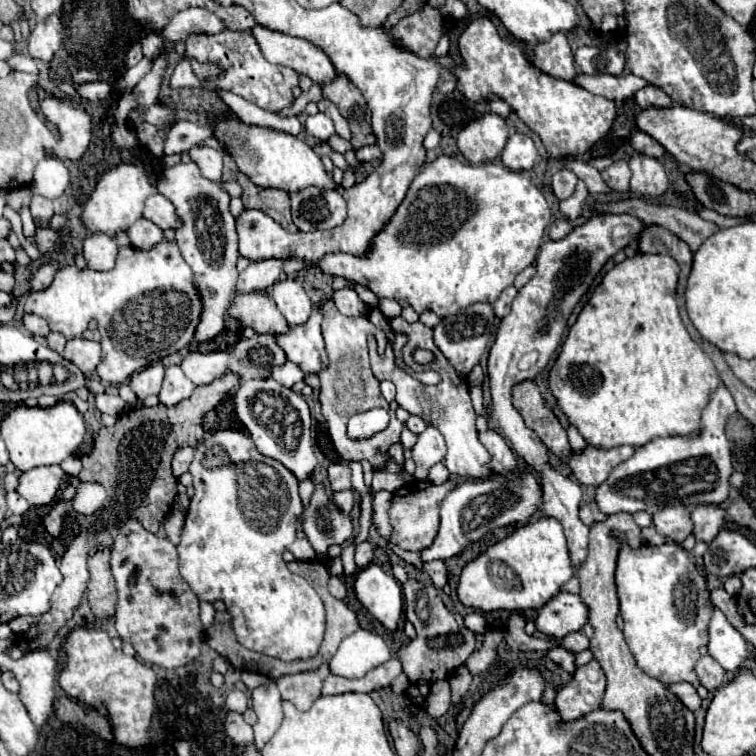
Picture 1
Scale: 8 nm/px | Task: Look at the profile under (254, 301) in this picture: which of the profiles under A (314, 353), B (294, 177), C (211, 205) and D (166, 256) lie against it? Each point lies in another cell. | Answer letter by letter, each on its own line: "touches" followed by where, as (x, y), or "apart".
A: touches (283, 331)
B: apart
C: touches (229, 304)
D: apart

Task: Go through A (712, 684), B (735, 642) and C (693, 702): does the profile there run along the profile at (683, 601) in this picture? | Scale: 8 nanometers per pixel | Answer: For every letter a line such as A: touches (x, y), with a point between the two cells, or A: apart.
A: touches (695, 671)
B: touches (707, 627)
C: touches (682, 682)

